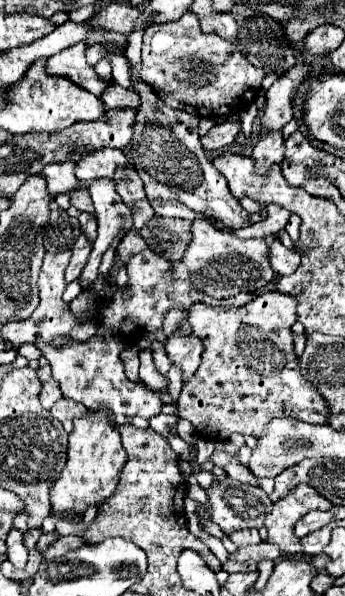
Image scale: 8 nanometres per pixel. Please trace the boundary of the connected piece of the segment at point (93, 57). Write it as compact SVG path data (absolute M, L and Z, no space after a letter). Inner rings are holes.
M96 43L96 45L88 47L88 51L86 51L86 59L88 59L90 65L96 65L104 55L106 55L106 45L104 43Z

